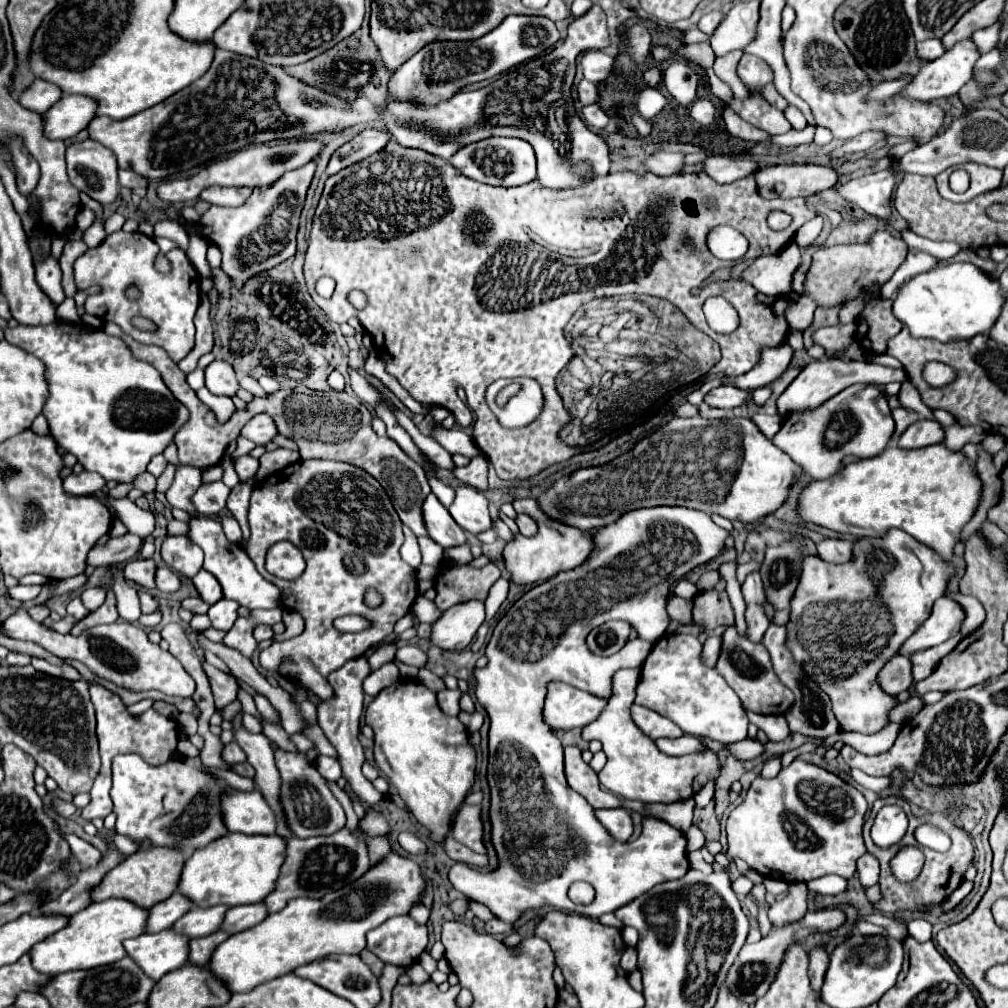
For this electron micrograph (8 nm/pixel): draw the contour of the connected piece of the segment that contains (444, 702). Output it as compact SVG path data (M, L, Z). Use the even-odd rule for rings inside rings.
M444 688L444 690L438 692L438 702L440 702L440 708L444 710L444 714L458 716L458 712L460 712L460 706L458 706L460 704L460 696L462 696L460 690Z

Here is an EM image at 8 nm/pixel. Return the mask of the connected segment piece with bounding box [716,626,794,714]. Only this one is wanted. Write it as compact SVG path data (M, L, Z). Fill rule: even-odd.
M734 626L726 628L722 642L724 646L722 646L722 654L720 654L720 662L716 664L716 670L734 688L742 704L756 714L786 714L794 704L794 694L774 674L768 650L762 644L744 642L744 638L736 632Z

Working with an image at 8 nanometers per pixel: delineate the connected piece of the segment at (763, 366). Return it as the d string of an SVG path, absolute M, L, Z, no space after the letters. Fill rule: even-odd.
M788 344L762 348L758 364L750 372L736 376L732 384L736 388L744 388L744 390L756 390L756 388L768 386L784 374L784 370L788 368L788 364L792 360L792 354L794 354L794 350Z

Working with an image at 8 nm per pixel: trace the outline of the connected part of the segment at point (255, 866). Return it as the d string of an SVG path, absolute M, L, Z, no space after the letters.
M226 834L226 836L210 842L208 846L198 848L186 860L178 890L184 892L184 896L188 896L192 900L192 904L200 906L200 908L208 908L208 906L216 906L216 904L240 906L240 904L262 902L276 888L276 880L280 876L280 868L284 864L284 856L286 856L286 844L288 842L278 834L266 834L266 836L264 834L256 834L256 836Z

